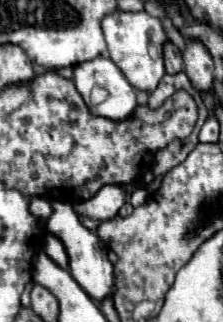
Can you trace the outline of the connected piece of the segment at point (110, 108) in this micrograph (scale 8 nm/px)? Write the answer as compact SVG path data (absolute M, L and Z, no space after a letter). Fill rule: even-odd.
M99 56L95 60L77 64L73 72L75 72L73 82L93 116L103 116L115 122L131 118L131 112L135 112L137 108L135 90L127 82L123 72L109 58ZM95 84L103 86L109 92L109 98L99 106L91 106L91 88Z

